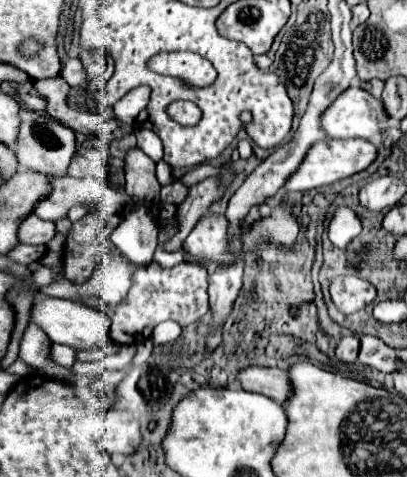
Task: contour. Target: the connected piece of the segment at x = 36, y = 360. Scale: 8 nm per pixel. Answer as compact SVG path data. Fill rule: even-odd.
M29 323L25 333L23 333L23 339L21 339L19 359L23 363L27 363L29 367L37 369L39 373L47 375L47 377L57 377L61 381L69 381L71 379L71 371L51 361L51 357L49 357L51 345L53 343L43 332L43 329L37 327L35 323Z

